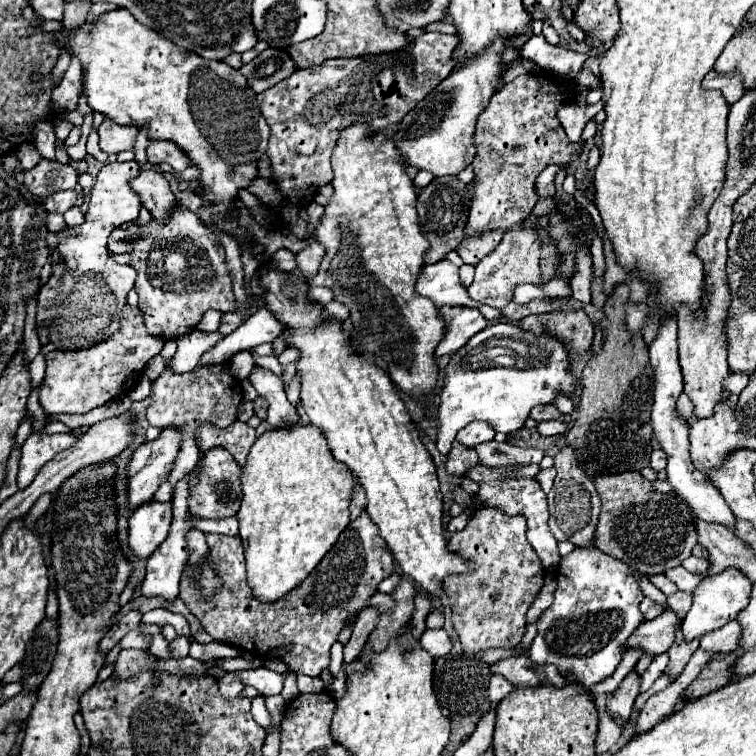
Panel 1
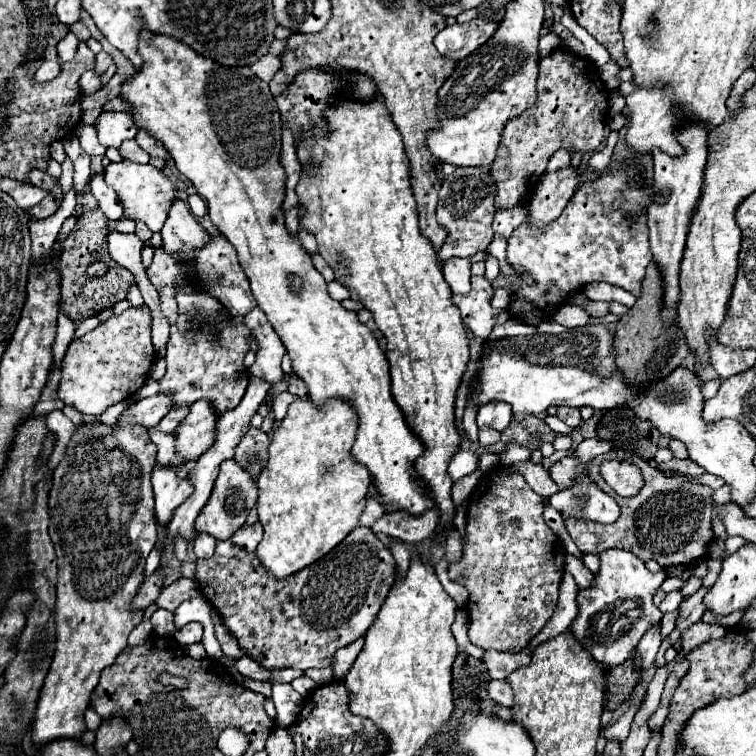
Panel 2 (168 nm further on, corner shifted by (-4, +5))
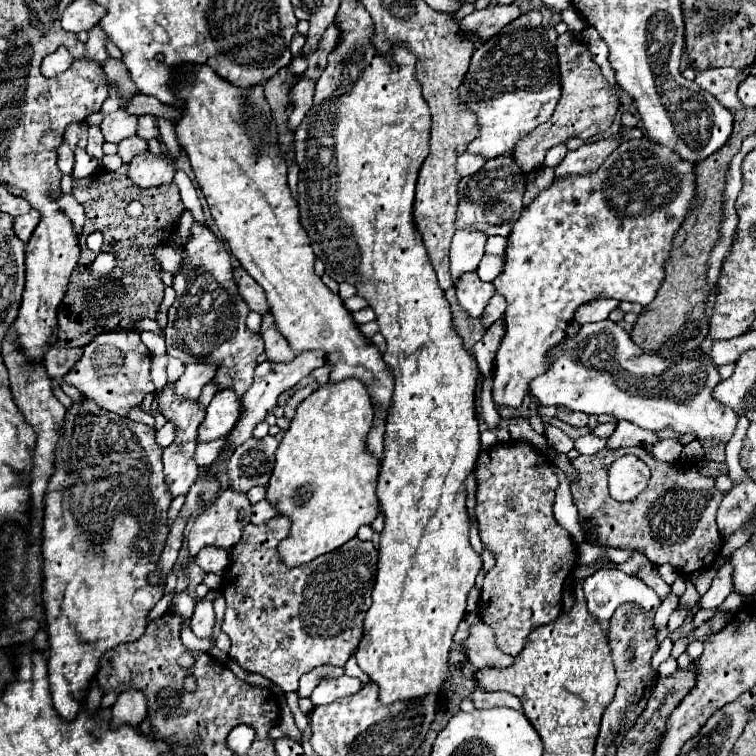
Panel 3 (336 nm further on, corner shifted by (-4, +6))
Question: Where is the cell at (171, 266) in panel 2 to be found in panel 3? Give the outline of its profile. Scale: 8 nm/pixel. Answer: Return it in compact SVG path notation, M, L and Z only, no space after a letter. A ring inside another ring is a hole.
M236 268L234 274L236 274L236 280L238 280L238 288L240 288L240 292L242 292L242 298L248 302L248 306L250 306L254 312L258 312L260 316L268 314L268 312L270 312L270 306L268 306L268 302L266 302L266 296L264 296L262 286L256 284L256 280L250 278L248 272L242 270L242 268Z

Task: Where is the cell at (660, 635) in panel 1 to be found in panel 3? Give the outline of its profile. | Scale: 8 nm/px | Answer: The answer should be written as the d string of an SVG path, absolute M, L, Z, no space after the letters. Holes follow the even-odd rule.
M726 562L726 564L718 570L718 574L716 574L712 586L710 586L710 590L702 596L702 600L700 600L700 602L702 602L702 608L710 608L710 610L718 608L732 590L734 590L732 564Z

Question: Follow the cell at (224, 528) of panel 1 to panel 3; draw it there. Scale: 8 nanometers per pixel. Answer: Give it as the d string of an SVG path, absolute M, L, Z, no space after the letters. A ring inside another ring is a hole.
M266 499L252 506L252 515L250 522L256 525L264 524L278 514L277 509L273 504L270 504Z

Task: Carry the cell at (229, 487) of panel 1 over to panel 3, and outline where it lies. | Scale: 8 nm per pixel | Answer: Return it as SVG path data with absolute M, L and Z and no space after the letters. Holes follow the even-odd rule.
M230 488L220 492L218 498L214 500L214 504L210 504L210 508L206 508L206 512L196 516L194 522L190 524L190 530L188 530L190 556L196 556L198 550L204 548L204 546L218 546L218 548L224 548L224 550L234 548L240 542L244 526L250 522L250 510L252 510L252 504L248 502L246 494L234 492Z

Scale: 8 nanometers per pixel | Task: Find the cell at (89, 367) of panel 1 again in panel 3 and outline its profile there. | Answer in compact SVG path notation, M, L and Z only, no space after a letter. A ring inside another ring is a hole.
M106 332L96 336L84 348L84 356L76 362L76 366L64 376L64 382L78 388L98 406L122 416L128 416L132 408L140 406L146 394L156 392L150 378L150 352L142 344L138 332Z

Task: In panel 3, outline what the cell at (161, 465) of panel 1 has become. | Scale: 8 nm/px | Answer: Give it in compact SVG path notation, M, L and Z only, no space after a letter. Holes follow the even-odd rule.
M232 388L218 392L208 404L206 420L202 422L202 428L198 430L200 442L210 442L210 440L226 436L238 422L240 414L242 414L242 398L236 396Z

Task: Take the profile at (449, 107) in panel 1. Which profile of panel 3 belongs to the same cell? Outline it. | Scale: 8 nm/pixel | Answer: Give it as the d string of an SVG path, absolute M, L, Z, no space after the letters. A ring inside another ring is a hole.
M538 10L526 12L480 44L458 92L462 94L462 102L476 112L482 130L468 146L472 154L482 154L486 158L506 154L520 138L548 122L562 96L562 86L556 48L550 44L546 28L542 26L542 14Z

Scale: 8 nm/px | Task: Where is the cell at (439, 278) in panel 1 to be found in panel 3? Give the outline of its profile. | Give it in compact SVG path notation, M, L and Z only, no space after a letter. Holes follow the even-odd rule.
M476 228L468 230L458 230L452 238L450 246L450 270L454 282L458 276L464 272L474 272L484 256L484 246L486 246L488 236L484 232L478 232Z

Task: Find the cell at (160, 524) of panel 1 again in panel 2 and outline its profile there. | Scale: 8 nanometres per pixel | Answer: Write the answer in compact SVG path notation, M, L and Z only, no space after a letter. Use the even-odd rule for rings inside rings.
M156 465L152 471L152 489L158 525L166 525L166 521L170 521L170 513L186 501L186 495L192 493L192 485L186 479L176 477L176 469L162 465Z

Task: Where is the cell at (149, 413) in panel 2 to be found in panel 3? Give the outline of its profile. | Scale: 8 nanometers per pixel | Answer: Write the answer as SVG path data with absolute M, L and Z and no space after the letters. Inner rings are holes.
M188 364L186 372L176 382L176 392L182 398L200 398L202 388L212 382L218 364Z

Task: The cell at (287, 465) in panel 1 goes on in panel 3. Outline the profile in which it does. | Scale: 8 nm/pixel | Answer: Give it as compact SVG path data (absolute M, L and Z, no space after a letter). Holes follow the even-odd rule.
M348 378L342 382L328 382L318 386L296 410L290 428L276 450L276 466L268 484L266 500L274 504L280 514L292 520L292 530L286 540L280 542L278 552L286 566L310 562L326 552L332 552L352 540L362 524L372 524L378 516L376 482L378 482L378 458L366 448L366 436L372 428L372 402L362 380Z

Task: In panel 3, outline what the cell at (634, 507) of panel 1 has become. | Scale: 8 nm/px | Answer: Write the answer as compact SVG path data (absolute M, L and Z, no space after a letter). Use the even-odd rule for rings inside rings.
M642 446L616 450L606 448L592 456L578 456L572 464L580 474L580 480L570 484L574 504L578 506L580 516L590 518L596 526L596 534L602 544L630 552L642 550L642 554L656 566L672 564L680 574L692 574L714 564L722 548L722 534L716 526L716 510L724 494L716 488L712 476L700 474L696 464L660 462ZM626 454L636 454L648 464L650 480L646 490L634 500L616 502L608 492L608 468L618 456Z

